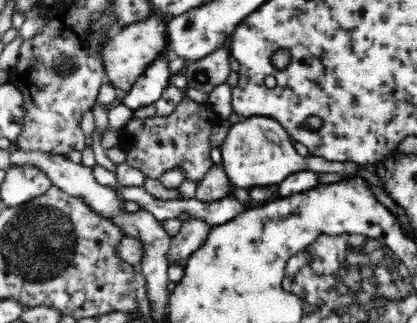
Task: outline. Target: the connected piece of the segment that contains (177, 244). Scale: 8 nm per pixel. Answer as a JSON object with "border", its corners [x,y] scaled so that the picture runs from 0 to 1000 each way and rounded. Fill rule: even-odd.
{"border":[[[456,675],[436,687],[436,706],[410,743],[398,783],[405,824],[427,824],[484,762],[501,731],[506,703],[494,687]]]}

